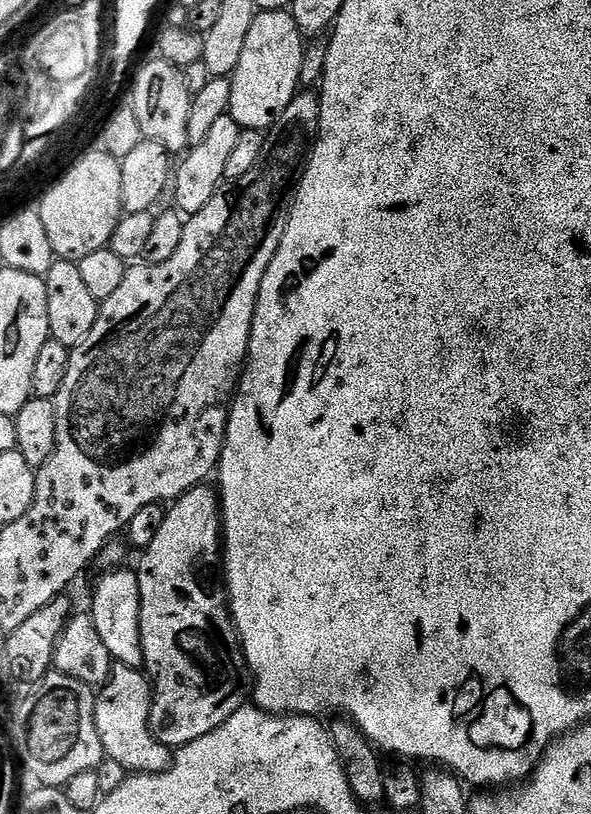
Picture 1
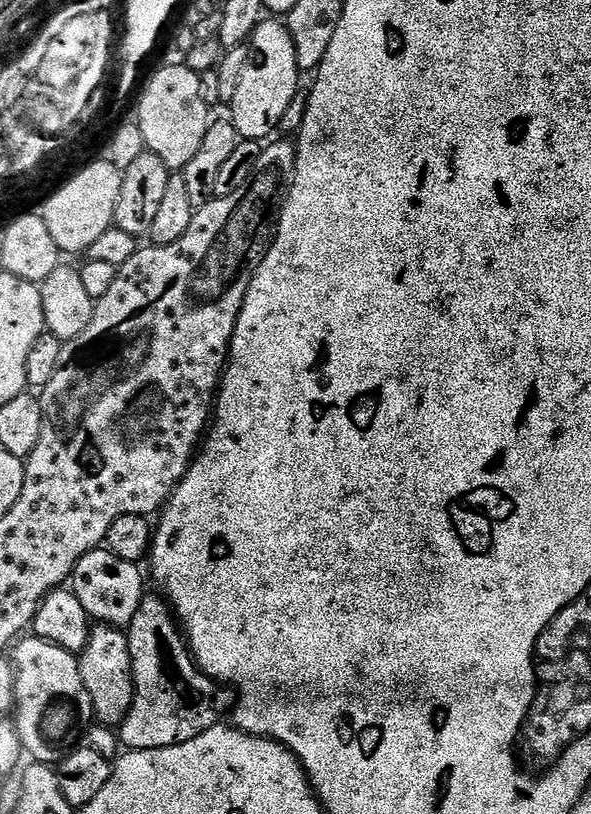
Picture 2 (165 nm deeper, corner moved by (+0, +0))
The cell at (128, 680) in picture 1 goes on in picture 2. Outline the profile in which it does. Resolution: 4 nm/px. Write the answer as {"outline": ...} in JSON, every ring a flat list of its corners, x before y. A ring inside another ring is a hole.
{"outline":[[97,623,88,633,84,651,79,653,82,682,90,694,92,715,101,725,118,726,126,718,132,705,132,659,127,635,119,628]]}

